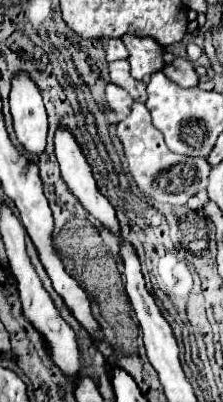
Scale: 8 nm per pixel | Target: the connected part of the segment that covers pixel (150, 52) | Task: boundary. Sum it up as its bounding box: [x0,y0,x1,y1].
[121,35,163,79]

